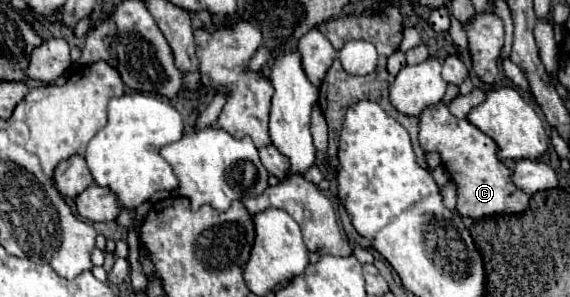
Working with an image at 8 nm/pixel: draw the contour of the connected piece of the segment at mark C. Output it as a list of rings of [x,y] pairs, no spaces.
[[[439,102],[419,116],[419,142],[427,152],[439,152],[443,166],[457,184],[457,210],[463,216],[483,218],[489,214],[517,214],[529,204],[529,196],[509,182],[511,170],[497,158],[497,144],[469,120],[455,118],[449,108]]]

